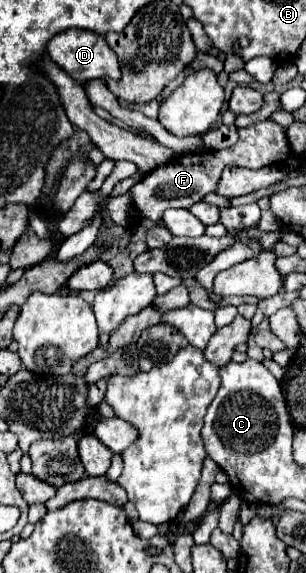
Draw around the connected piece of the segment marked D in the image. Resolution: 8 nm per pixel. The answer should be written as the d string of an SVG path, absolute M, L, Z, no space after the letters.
M71 28L71 30L65 30L57 36L53 36L51 42L47 44L47 54L61 70L65 70L79 84L87 84L91 80L103 80L103 78L111 78L111 80L121 78L119 60L115 56L115 52L109 48L109 44L105 42L105 38L101 34L95 34L89 30Z

